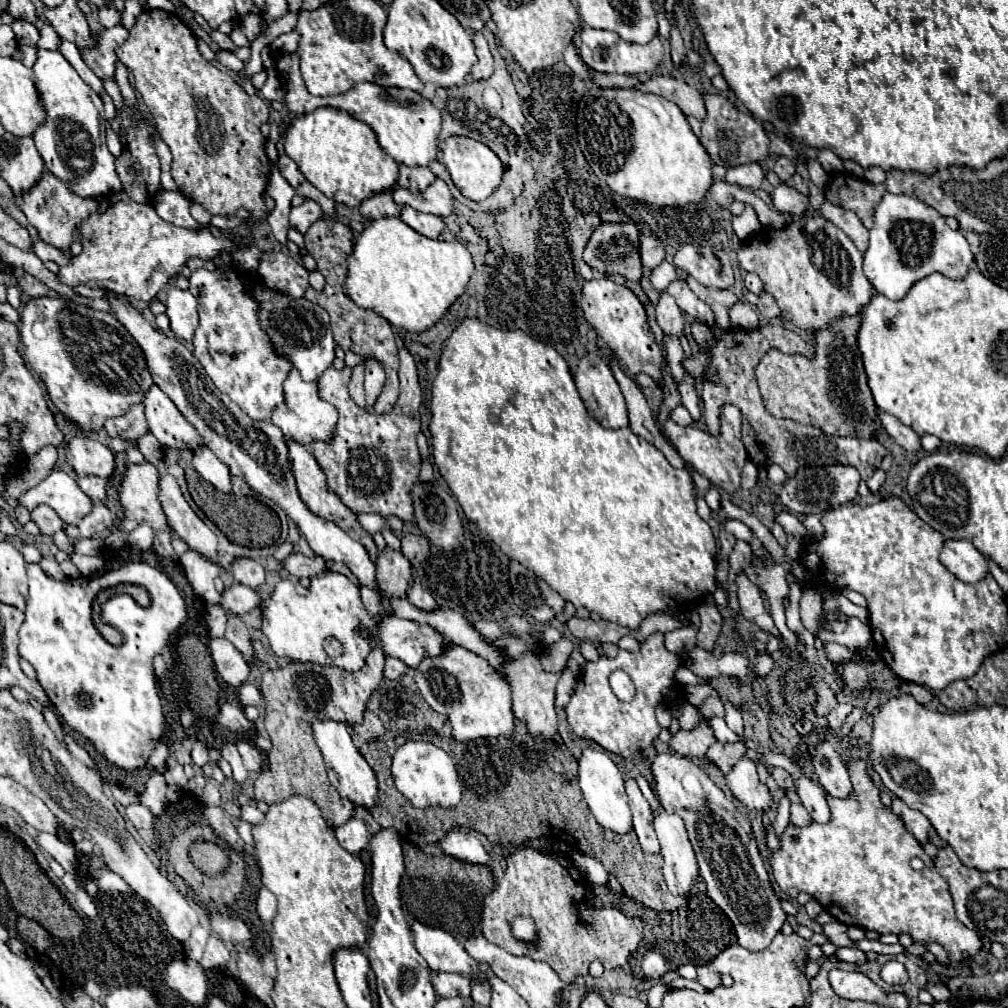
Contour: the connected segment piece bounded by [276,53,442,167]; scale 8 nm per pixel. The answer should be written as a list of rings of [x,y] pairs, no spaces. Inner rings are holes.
[[[286,53],[276,59],[276,67],[280,75],[286,81],[288,93],[286,93],[286,107],[296,113],[310,113],[318,107],[336,107],[348,111],[352,117],[358,121],[368,123],[376,137],[380,147],[398,163],[404,163],[408,167],[426,167],[430,161],[438,157],[438,135],[440,135],[440,111],[432,105],[432,101],[424,99],[420,93],[410,91],[410,89],[384,89],[374,83],[360,83],[354,85],[346,95],[336,95],[336,97],[314,97],[306,91],[300,67],[298,67],[298,55],[296,53]]]

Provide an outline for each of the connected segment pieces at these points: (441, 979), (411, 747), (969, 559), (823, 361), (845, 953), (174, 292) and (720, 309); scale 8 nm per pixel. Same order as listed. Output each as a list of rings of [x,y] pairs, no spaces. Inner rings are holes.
[[[432,971],[432,985],[438,995],[442,997],[472,997],[470,989],[470,979],[456,975],[456,973],[444,973],[444,971]]]
[[[410,741],[402,747],[392,757],[392,777],[396,789],[414,805],[420,809],[430,809],[430,807],[442,807],[442,809],[452,809],[460,803],[462,797],[462,787],[458,783],[458,773],[454,767],[452,757],[442,751],[440,747],[424,741]]]
[[[946,539],[940,561],[964,583],[978,583],[988,573],[988,559],[966,539]]]
[[[860,313],[834,319],[826,329],[814,331],[814,357],[768,351],[756,365],[756,381],[766,411],[778,419],[794,419],[820,427],[828,435],[876,439],[882,425],[876,417],[876,403],[866,383],[862,355],[856,347]]]
[[[842,947],[836,955],[838,955],[842,961],[856,963],[856,965],[860,965],[860,963],[866,961],[866,955],[864,955],[862,951],[858,951],[858,949],[852,949],[852,947]]]
[[[172,287],[166,297],[166,307],[166,315],[170,317],[170,327],[174,335],[190,343],[194,337],[194,329],[198,327],[198,301],[190,291]]]
[[[688,277],[686,279],[688,287],[696,293],[698,299],[702,299],[704,303],[708,303],[708,307],[712,307],[712,313],[716,315],[716,325],[722,327],[722,329],[730,329],[730,319],[728,319],[728,311],[732,305],[738,303],[738,297],[732,293],[732,291],[714,291],[714,289],[708,289],[704,285],[700,285],[696,279]]]

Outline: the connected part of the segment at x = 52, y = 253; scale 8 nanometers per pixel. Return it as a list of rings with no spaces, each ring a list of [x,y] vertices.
[[[36,241],[36,243],[32,245],[32,251],[34,251],[44,263],[46,263],[46,261],[52,261],[52,263],[56,263],[56,265],[68,265],[68,263],[72,261],[72,255],[68,255],[68,253],[56,249],[56,247],[48,247],[46,243],[40,243],[40,241]]]

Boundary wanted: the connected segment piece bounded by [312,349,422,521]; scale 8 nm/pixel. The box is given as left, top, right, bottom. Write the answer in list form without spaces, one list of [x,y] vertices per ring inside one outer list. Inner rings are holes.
[[[400,349],[400,397],[394,409],[386,415],[374,415],[360,409],[348,395],[350,367],[334,369],[330,367],[318,379],[320,399],[332,403],[338,411],[336,439],[328,443],[312,443],[312,455],[326,475],[326,487],[352,511],[378,513],[382,517],[396,515],[402,521],[412,521],[412,487],[418,481],[420,453],[416,447],[416,435],[420,431],[420,401],[422,391],[418,383],[418,371],[408,349]]]

